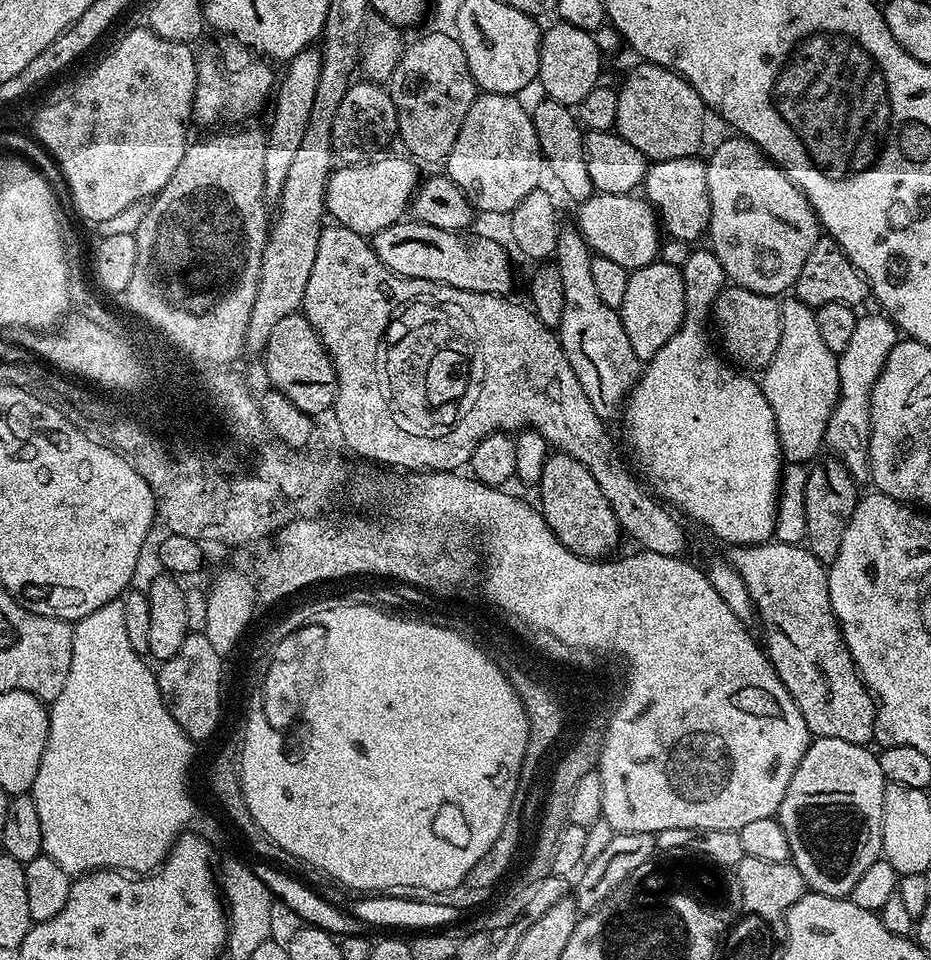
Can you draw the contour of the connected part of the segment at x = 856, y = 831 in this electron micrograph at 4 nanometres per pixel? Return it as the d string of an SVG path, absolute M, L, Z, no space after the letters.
M842 738L813 739L802 762L798 762L794 770L794 778L790 778L790 786L786 786L778 819L782 830L786 830L786 842L790 842L791 863L795 864L811 891L837 898L847 897L854 890L854 882L858 882L858 878L862 878L862 873L869 868L870 862L881 859L886 781L880 757L870 749L862 744L842 742Z

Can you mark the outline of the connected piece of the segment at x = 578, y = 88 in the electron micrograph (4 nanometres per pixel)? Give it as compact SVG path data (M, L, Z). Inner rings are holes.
M553 22L549 28L543 29L540 37L540 74L538 84L544 87L543 95L554 102L562 102L575 106L590 94L590 90L598 87L596 80L600 76L600 59L602 53L596 45L593 33L578 30L578 26L570 26Z

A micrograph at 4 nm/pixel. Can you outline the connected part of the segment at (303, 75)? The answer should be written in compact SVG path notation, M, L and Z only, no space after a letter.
M316 46L303 48L298 54L294 54L291 60L287 61L284 77L279 77L278 87L274 92L274 104L276 100L276 113L272 116L272 125L266 128L264 145L266 146L266 159L262 166L262 182L264 183L264 195L269 201L279 201L282 194L282 186L286 186L286 177L289 174L290 166L294 157L298 154L298 145L302 143L302 134L306 134L306 122L310 118L310 110L314 106L314 90L318 90L318 78L322 70L320 61L320 49Z

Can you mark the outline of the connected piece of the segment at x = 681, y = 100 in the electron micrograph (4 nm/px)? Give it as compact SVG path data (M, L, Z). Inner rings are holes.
M647 62L637 63L637 68L618 84L618 118L615 131L630 146L642 150L649 161L673 160L696 156L704 140L704 112L706 105L677 72Z

